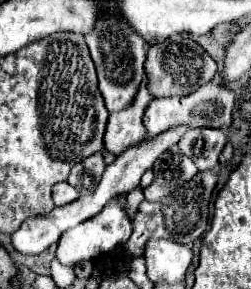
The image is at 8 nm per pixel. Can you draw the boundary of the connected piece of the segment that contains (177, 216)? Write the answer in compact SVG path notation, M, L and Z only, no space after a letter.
M198 173L194 179L190 179L182 189L178 189L178 193L172 193L170 197L166 197L166 201L158 201L158 203L150 203L150 201L142 201L138 205L138 211L132 219L132 237L126 243L126 251L134 257L142 257L146 251L146 243L148 239L168 239L168 241L176 241L180 245L190 247L198 237L202 237L202 233L206 231L208 225L208 203L212 197L212 189L216 187L216 173Z

